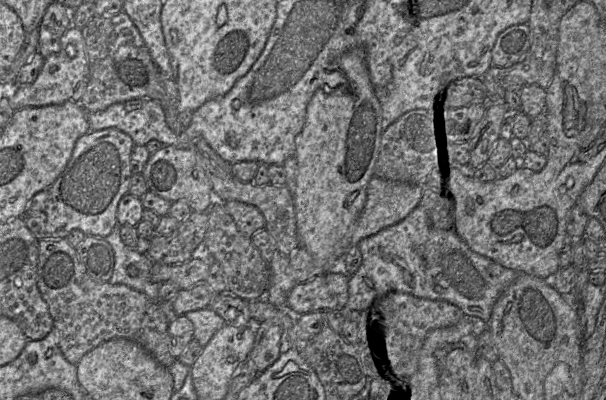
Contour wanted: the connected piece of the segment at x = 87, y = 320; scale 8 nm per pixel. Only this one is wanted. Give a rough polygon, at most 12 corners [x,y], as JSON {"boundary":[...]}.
{"boundary":[[66,238],[38,240],[37,286],[65,359],[126,338],[162,366],[158,301],[93,280]]}

